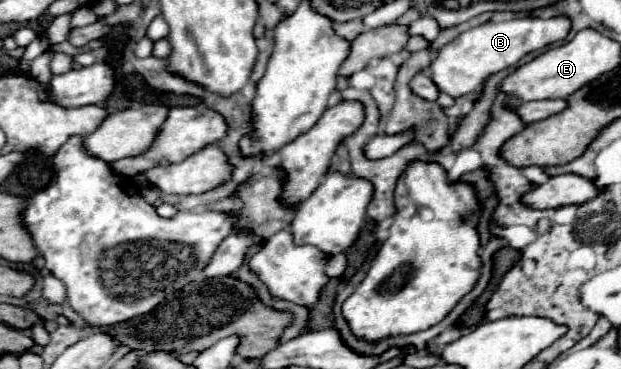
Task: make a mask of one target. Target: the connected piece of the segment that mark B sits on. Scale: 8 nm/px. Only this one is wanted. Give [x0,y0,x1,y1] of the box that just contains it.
[432,16,572,98]

